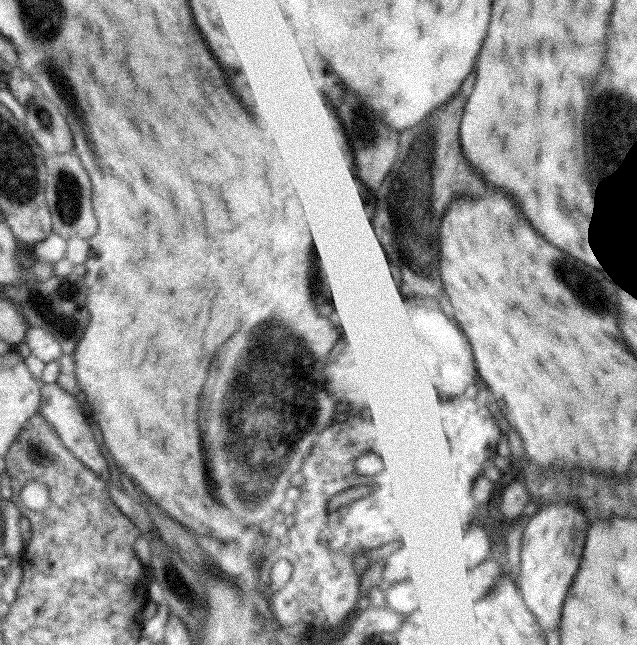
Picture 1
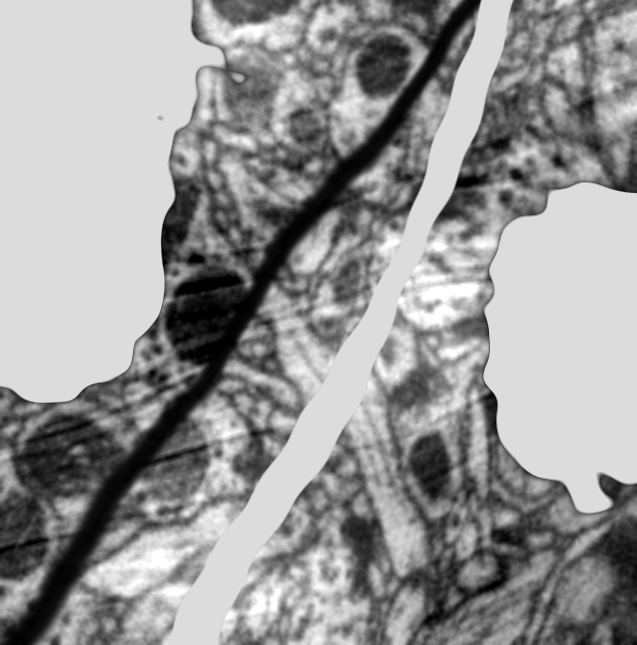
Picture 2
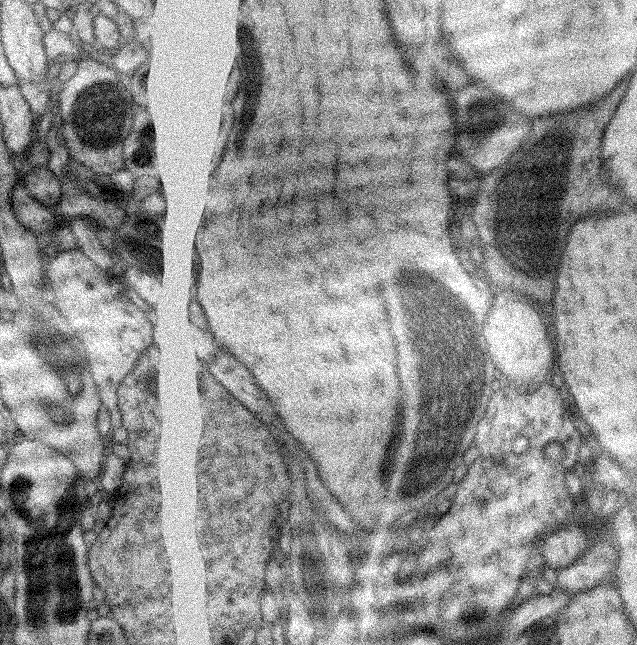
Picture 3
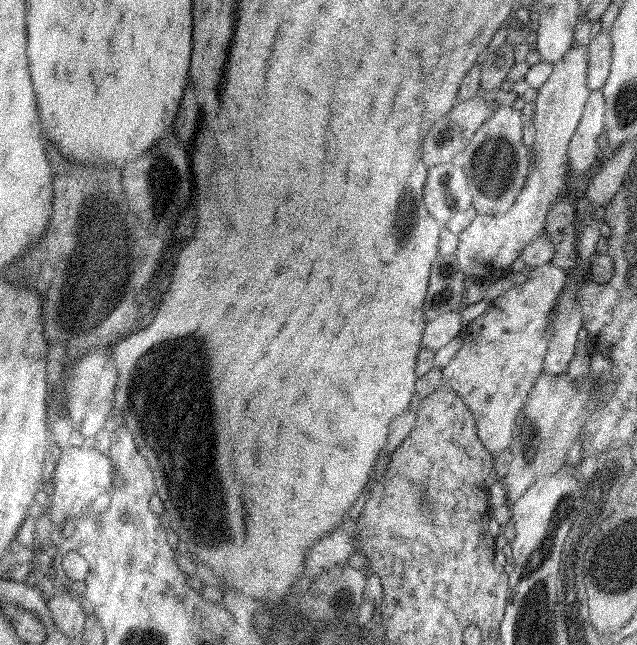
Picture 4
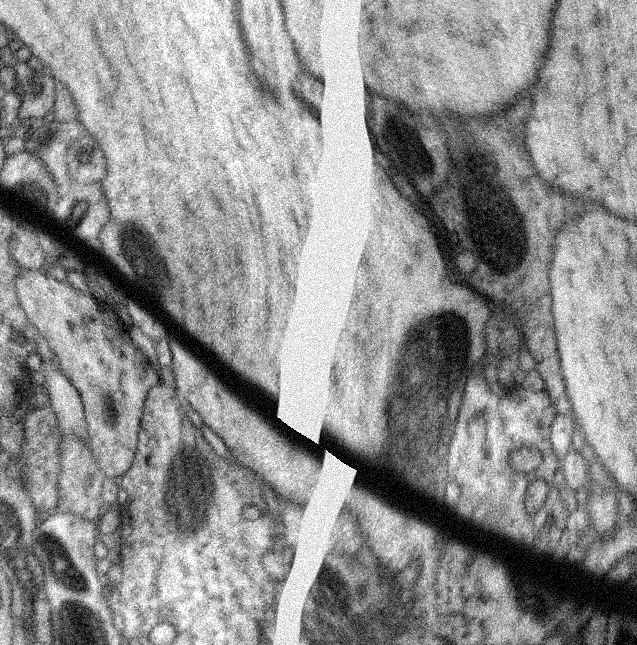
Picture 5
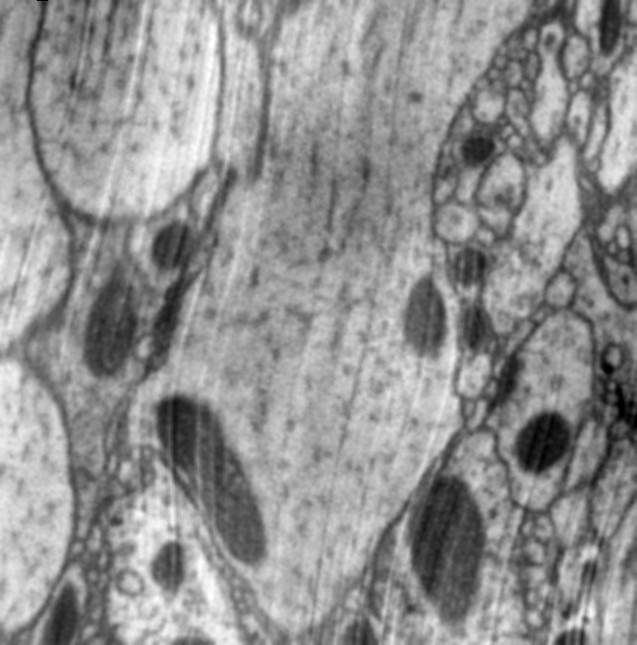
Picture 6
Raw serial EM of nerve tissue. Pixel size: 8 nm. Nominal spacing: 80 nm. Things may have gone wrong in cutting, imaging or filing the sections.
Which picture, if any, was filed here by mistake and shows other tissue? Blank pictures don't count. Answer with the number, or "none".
2

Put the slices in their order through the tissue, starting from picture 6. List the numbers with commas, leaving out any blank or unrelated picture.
6, 5, 4, 3, 1

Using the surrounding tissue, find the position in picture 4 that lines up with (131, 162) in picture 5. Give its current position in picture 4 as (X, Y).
(399, 158)

